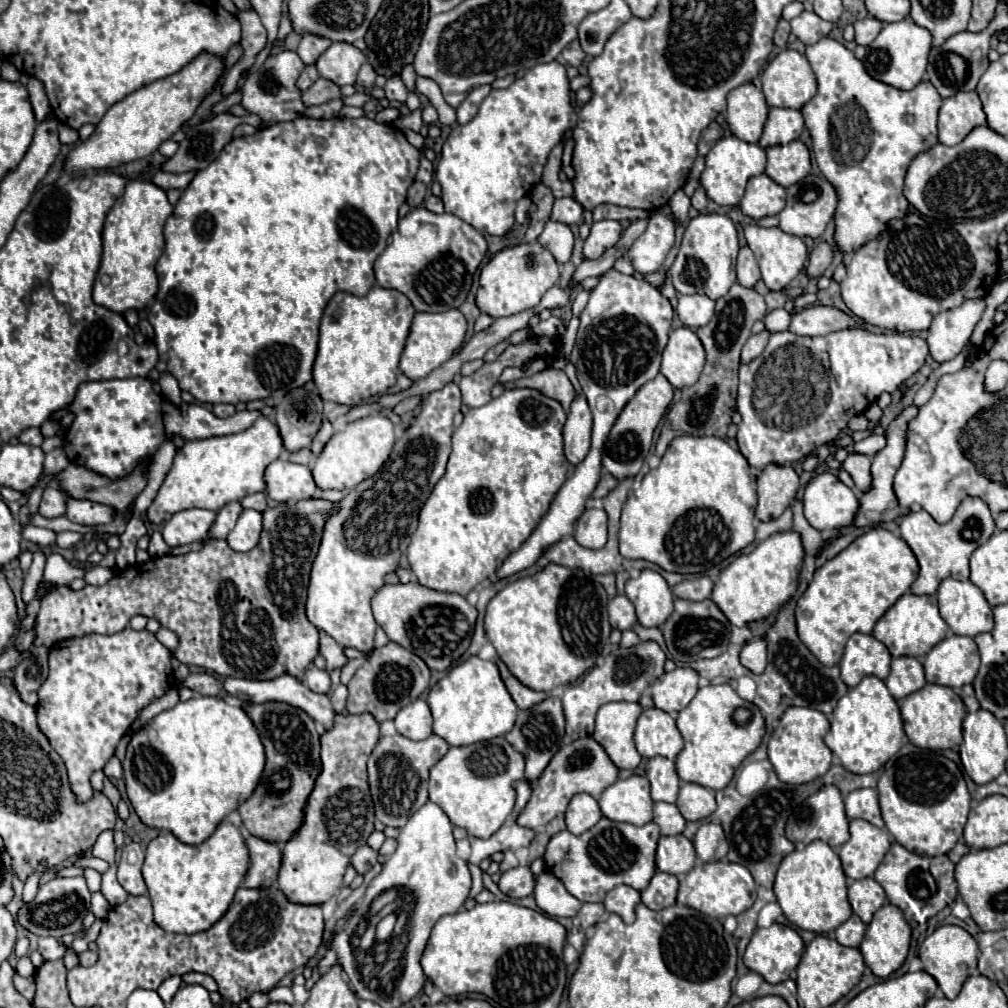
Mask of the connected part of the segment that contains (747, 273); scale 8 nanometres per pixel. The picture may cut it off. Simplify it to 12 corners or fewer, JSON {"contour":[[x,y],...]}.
{"contour":[[748,246],[740,248],[738,282],[752,288],[760,280],[756,258]]}

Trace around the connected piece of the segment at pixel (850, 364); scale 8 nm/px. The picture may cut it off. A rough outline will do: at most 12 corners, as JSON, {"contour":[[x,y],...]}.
{"contour":[[788,330],[740,366],[738,448],[790,464],[928,356],[922,338]]}

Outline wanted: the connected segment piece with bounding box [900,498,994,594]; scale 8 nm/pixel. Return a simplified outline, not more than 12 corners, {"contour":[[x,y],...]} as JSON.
{"contour":[[964,498],[946,524],[926,510],[908,514],[900,534],[920,574],[912,594],[936,594],[994,532],[990,508]]}

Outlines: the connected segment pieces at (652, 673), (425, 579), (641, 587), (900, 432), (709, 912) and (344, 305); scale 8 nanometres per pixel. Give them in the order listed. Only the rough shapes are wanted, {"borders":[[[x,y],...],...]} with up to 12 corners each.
{"borders":[[[654,640],[618,648],[562,698],[566,736],[594,732],[606,702],[636,702],[664,674]],[[504,390],[454,430],[408,546],[466,596],[572,464],[560,402]],[[642,570],[626,596],[642,626],[662,626],[674,610],[666,580]],[[904,408],[886,428],[886,448],[872,458],[872,488],[860,496],[854,526],[898,518],[892,480],[904,460]],[[696,864],[678,904],[710,918],[738,916],[756,900],[748,868]],[[402,292],[334,294],[320,322],[320,396],[392,388],[414,314]]]}

